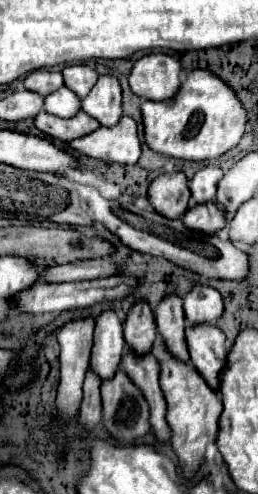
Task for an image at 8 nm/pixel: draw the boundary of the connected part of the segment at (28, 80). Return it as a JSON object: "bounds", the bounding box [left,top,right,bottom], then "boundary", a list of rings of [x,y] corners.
{"bounds":[24,70,62,96],"boundary":[[[34,70],[24,78],[24,86],[40,96],[48,96],[62,84],[62,74],[58,70]]]}

